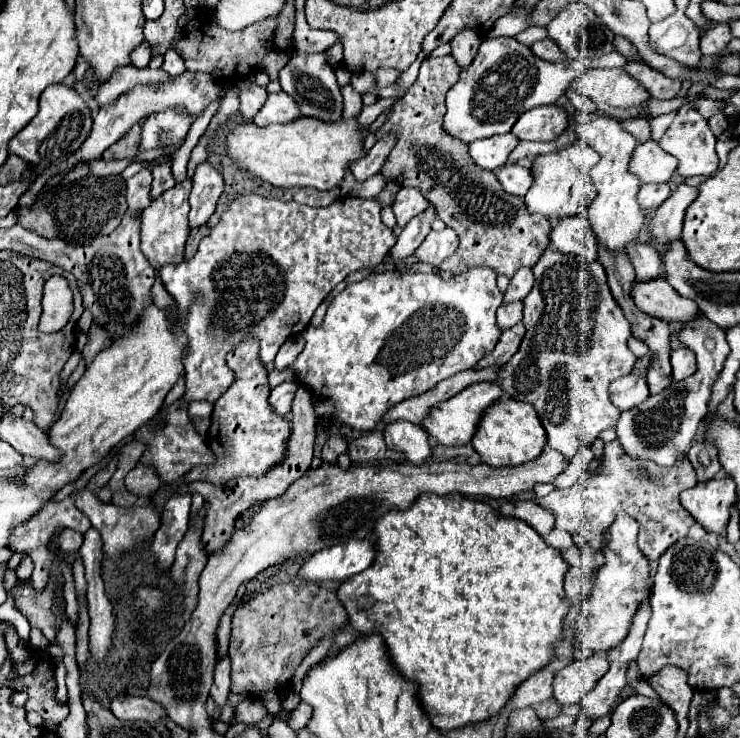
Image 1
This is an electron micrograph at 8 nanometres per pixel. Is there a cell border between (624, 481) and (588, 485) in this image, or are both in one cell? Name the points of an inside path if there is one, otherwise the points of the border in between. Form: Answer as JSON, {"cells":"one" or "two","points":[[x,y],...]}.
{"cells":"one","points":[[606,483]]}

